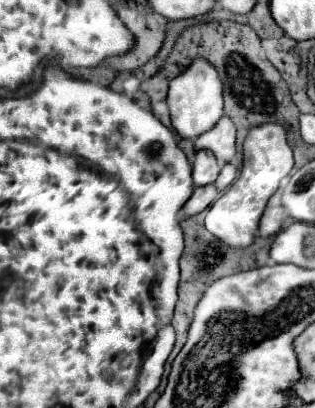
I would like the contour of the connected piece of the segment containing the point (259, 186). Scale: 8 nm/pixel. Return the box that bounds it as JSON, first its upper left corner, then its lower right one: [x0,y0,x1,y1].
[205,124,297,248]

